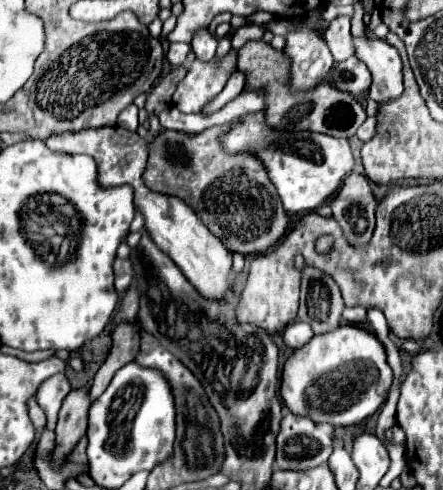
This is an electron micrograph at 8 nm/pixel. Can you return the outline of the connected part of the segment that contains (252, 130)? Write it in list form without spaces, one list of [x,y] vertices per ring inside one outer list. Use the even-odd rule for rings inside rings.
[[[261,112],[249,114],[243,124],[233,126],[223,136],[223,146],[227,152],[257,152],[269,170],[269,178],[275,184],[283,206],[287,212],[315,212],[319,206],[329,202],[335,190],[341,186],[343,178],[351,174],[355,160],[349,142],[343,138],[333,138],[315,132],[271,132],[265,128],[265,118]]]

